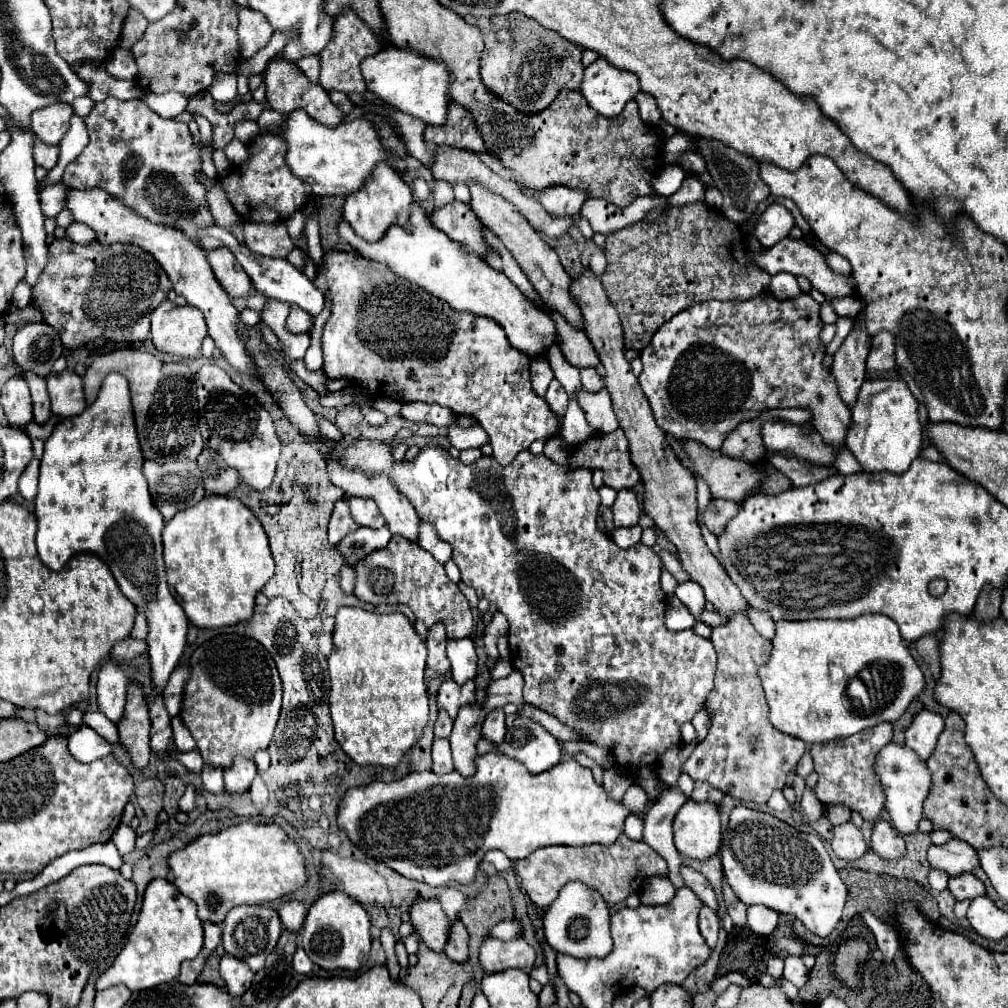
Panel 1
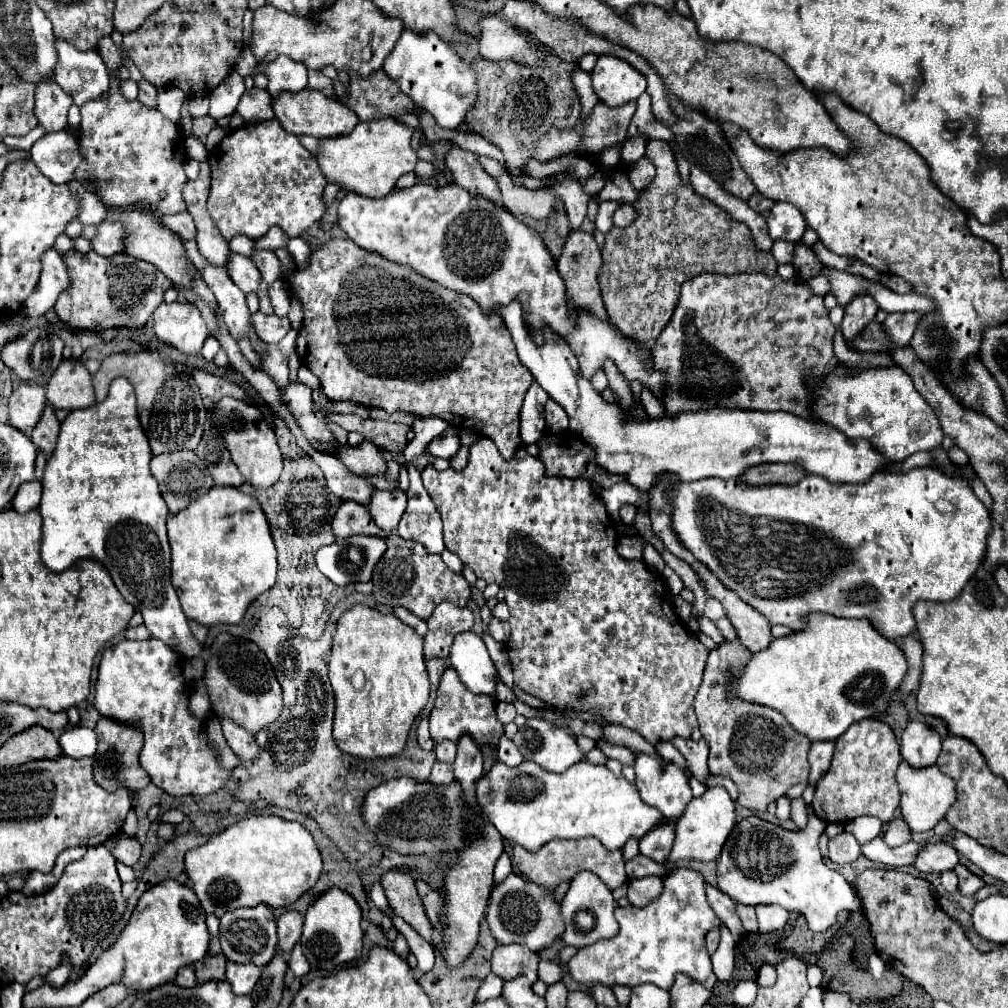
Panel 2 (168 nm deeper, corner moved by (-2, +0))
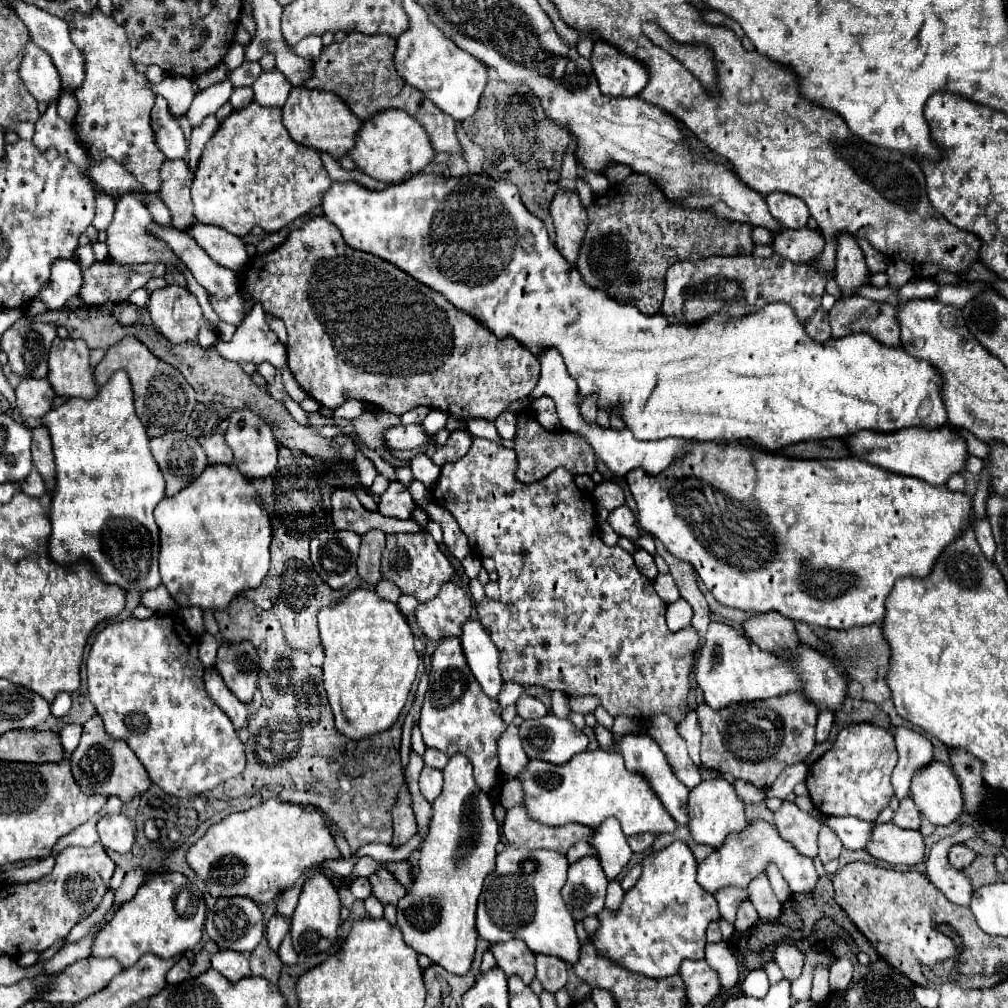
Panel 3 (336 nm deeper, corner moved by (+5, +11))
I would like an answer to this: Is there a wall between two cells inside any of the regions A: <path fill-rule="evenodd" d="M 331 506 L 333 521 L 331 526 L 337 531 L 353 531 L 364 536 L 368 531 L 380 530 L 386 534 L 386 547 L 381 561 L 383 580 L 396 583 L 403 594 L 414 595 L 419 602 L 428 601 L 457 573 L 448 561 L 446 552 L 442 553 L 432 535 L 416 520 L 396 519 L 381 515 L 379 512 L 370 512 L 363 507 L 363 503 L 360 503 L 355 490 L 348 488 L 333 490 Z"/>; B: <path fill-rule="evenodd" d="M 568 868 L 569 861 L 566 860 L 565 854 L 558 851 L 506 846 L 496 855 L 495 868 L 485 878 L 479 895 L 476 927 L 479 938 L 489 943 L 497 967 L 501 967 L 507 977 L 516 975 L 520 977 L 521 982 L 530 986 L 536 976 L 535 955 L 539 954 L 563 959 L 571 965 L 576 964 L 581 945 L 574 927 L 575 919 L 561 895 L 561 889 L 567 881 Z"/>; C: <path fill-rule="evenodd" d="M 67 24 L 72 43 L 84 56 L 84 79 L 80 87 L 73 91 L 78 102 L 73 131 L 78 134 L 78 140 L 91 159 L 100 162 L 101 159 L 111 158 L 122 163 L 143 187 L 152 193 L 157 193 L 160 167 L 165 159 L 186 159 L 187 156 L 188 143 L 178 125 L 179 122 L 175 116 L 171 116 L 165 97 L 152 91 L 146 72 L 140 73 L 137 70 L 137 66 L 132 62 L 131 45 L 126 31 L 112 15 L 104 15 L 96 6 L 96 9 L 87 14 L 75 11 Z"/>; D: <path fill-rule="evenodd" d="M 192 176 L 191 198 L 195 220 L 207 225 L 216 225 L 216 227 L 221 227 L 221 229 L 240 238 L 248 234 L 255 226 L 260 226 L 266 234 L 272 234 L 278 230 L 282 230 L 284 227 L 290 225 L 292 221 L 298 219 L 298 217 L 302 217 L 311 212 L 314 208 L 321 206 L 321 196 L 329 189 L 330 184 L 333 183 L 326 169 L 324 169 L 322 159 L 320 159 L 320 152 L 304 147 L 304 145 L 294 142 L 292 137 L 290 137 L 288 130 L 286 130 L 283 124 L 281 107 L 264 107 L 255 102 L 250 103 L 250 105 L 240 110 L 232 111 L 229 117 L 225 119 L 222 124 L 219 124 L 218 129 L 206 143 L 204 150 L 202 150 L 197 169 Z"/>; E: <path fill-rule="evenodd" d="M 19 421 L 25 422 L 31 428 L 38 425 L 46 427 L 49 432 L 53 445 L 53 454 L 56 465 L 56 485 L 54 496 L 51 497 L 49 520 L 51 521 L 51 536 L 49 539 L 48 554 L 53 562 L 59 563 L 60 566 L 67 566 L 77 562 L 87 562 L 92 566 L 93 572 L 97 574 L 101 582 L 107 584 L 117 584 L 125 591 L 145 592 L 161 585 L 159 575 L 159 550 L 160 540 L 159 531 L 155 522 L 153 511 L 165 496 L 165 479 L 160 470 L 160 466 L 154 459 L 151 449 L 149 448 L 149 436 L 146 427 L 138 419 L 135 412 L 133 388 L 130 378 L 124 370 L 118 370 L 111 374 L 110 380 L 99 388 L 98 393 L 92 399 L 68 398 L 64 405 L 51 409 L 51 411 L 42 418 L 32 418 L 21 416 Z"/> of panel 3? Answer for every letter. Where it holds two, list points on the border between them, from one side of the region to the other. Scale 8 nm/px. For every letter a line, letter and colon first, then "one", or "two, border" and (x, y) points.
A: two, border (424, 530), (405, 532), (386, 534)
B: two, border (490, 946), (509, 938), (519, 938), (535, 954)
C: two, border (157, 95), (151, 107), (150, 126), (155, 146), (167, 157)
D: one
E: one

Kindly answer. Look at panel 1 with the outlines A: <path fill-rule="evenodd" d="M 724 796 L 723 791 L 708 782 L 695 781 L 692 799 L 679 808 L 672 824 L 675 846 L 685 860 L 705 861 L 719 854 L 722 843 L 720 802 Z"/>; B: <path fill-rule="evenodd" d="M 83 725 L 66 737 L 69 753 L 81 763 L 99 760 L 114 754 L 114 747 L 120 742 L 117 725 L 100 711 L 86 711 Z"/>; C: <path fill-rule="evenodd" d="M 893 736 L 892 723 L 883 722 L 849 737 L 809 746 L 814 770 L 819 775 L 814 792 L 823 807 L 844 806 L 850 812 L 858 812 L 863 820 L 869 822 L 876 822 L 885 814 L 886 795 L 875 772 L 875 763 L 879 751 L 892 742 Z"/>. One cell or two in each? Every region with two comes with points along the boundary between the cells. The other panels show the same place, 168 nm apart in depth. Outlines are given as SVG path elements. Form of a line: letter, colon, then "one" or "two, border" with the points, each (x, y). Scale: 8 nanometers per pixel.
A: two, border (691, 799), (697, 801), (710, 800), (719, 804)
B: two, border (83, 725), (86, 724), (94, 729), (113, 747)
C: one

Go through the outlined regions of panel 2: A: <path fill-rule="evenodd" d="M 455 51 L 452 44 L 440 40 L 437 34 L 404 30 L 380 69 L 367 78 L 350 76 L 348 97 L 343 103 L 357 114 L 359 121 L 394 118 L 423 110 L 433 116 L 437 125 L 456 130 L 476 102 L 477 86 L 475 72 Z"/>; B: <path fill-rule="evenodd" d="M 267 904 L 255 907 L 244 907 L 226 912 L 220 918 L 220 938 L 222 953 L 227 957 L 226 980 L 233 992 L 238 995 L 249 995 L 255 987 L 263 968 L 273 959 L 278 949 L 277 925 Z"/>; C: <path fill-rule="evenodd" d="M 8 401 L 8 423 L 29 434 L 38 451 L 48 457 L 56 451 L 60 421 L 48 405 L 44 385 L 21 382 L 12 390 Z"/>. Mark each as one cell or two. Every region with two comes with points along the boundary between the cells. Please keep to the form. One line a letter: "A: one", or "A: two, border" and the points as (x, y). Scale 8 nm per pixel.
A: two, border (379, 69), (410, 99), (417, 109)
B: two, border (228, 961), (243, 964), (251, 962), (262, 968)
C: two, border (47, 405), (42, 409), (38, 422), (29, 433)

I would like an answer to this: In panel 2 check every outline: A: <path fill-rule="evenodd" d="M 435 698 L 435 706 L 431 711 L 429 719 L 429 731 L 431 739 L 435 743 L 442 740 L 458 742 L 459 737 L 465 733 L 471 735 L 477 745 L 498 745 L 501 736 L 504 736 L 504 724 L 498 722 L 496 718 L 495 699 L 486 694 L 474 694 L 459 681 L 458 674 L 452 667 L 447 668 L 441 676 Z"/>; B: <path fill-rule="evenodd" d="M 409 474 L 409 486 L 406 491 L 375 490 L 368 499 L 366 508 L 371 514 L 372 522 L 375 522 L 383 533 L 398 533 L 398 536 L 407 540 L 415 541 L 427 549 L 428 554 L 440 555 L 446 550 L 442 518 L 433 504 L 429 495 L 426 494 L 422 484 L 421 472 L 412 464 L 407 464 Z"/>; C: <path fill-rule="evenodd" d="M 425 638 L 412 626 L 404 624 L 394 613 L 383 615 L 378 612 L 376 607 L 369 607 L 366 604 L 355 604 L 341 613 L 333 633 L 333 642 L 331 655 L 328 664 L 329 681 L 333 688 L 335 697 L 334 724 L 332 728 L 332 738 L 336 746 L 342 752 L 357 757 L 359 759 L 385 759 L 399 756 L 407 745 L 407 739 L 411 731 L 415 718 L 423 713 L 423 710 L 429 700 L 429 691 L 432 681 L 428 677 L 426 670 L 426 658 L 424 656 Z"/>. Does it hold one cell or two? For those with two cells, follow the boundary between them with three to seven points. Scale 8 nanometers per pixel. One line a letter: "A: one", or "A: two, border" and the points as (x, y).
A: one
B: two, border (406, 491), (406, 503), (397, 525), (397, 531)
C: one

